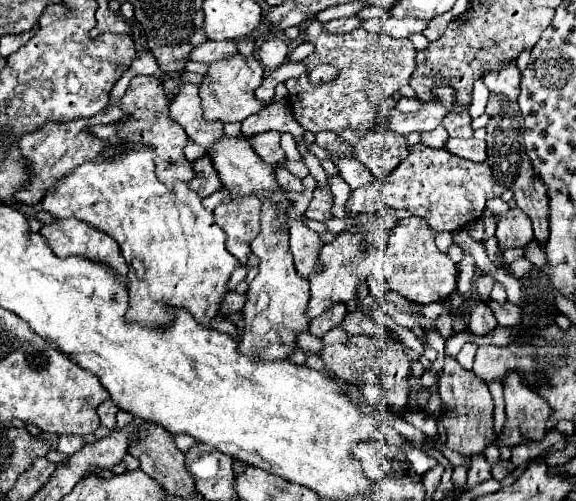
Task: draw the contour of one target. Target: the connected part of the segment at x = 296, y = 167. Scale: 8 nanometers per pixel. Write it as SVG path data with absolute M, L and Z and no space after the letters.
M302 156L300 160L296 160L296 162L286 162L286 168L288 168L292 174L300 176L300 178L306 178L306 176L310 174L310 170L308 170L308 166L306 166L306 162L304 162L304 156Z

